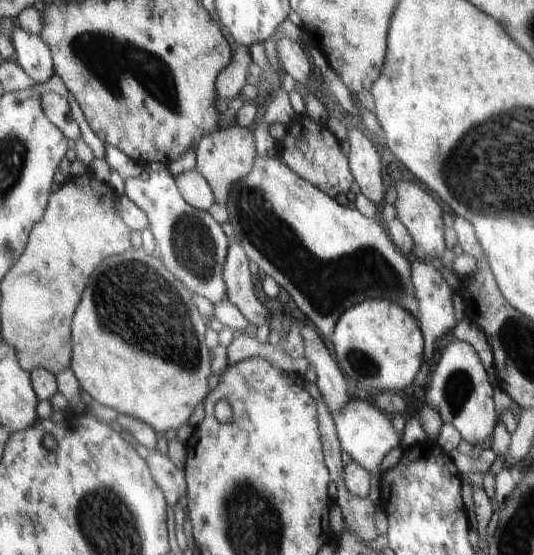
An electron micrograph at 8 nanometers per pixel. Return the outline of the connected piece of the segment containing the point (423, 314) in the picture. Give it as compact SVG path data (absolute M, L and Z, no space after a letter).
M408 257L410 263L410 281L414 288L414 295L418 302L418 315L416 322L423 339L422 360L427 364L432 356L432 346L442 334L451 332L458 323L453 315L451 295L454 291L449 288L441 273L430 262L419 261L417 258Z

